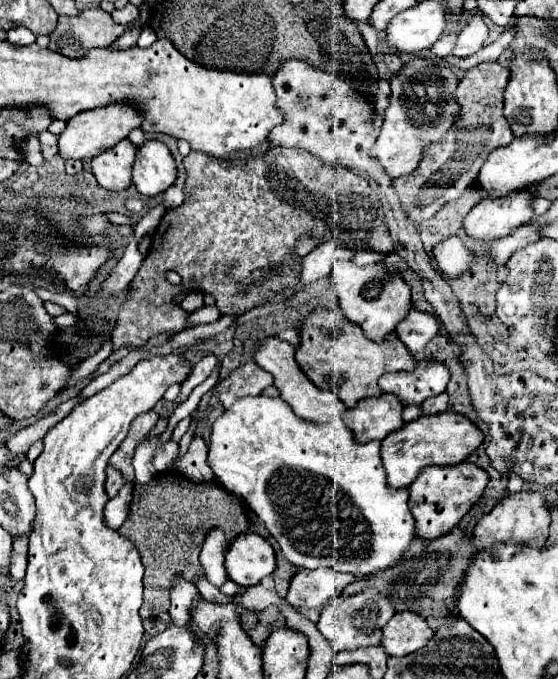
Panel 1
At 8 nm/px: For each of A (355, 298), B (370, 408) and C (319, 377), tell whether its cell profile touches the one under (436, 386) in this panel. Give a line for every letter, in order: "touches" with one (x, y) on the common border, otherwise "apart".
A: apart
B: touches (396, 396)
C: touches (395, 372)

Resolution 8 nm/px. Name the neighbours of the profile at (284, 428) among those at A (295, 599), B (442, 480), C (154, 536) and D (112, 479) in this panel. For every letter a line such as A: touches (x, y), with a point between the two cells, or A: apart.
A: touches (329, 567)
B: touches (410, 512)
C: touches (236, 494)
D: apart

